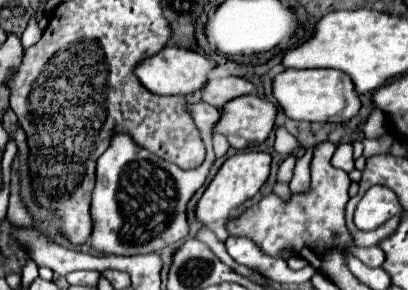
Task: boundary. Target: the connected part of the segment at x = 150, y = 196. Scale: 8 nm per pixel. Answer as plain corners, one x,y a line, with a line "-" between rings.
191,104
191,114
197,114
197,128
201,130
207,146
207,158
199,168
183,170
171,162
161,160
147,148
139,146
129,134
119,132
111,138
109,148
97,160
97,186
91,200
93,234
91,246
103,254
151,254
175,242
181,242
189,234
185,216
187,202
203,186
211,164
213,152
213,128
219,122
219,112
211,104

